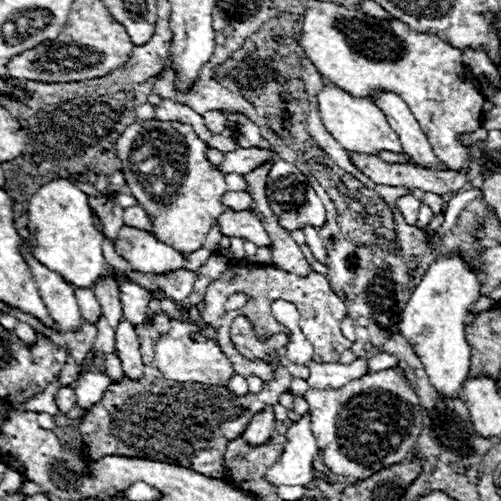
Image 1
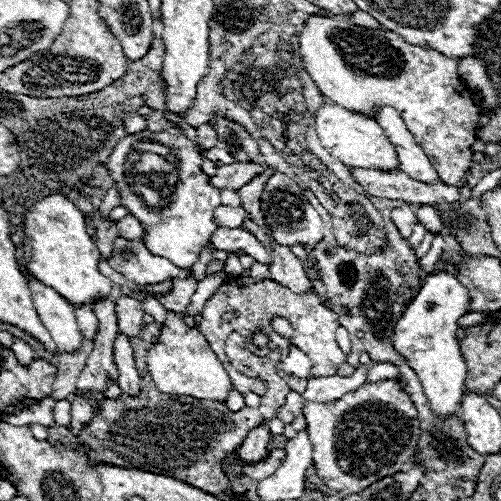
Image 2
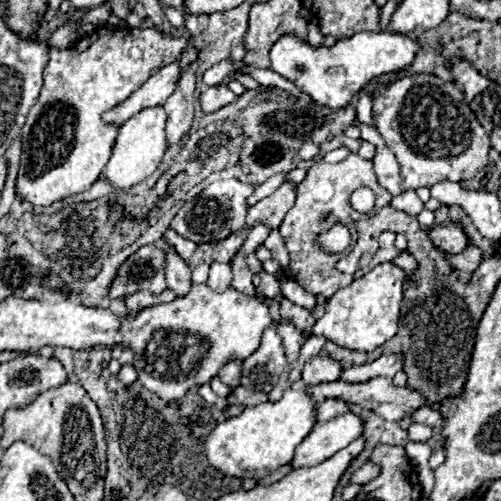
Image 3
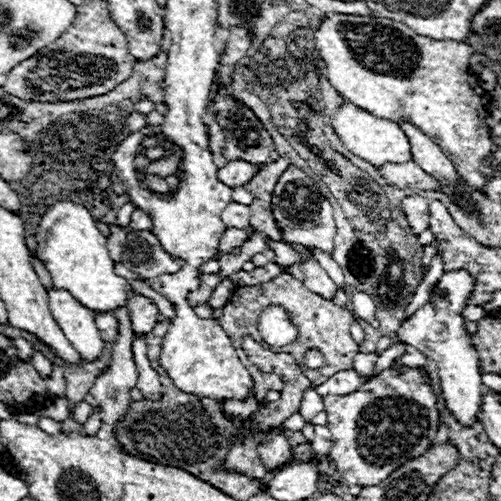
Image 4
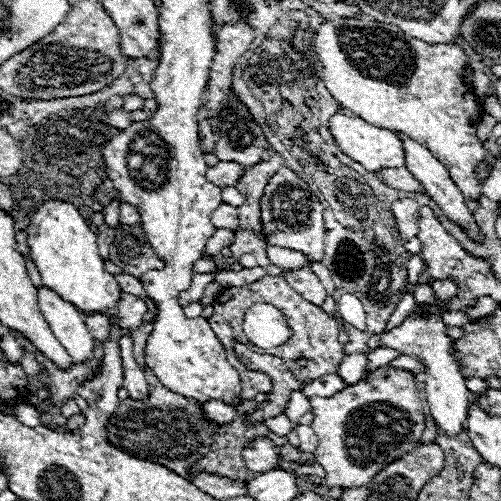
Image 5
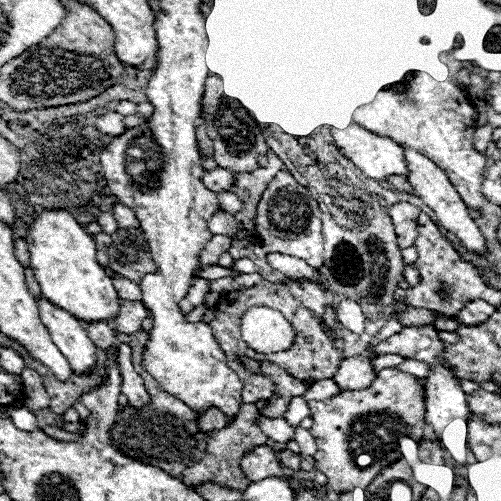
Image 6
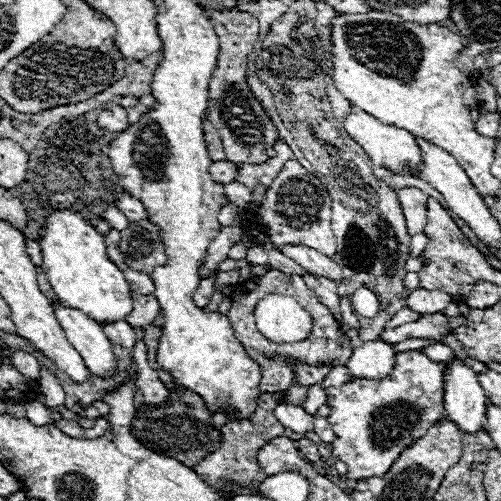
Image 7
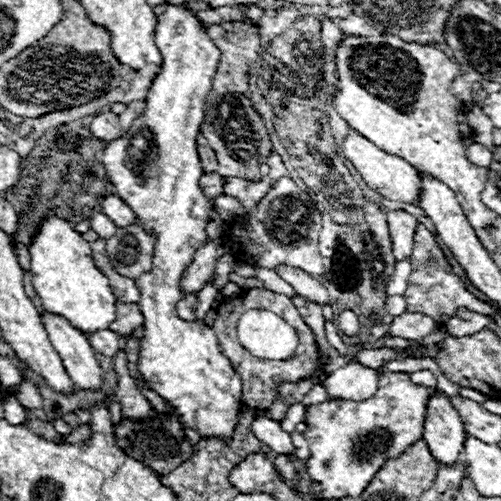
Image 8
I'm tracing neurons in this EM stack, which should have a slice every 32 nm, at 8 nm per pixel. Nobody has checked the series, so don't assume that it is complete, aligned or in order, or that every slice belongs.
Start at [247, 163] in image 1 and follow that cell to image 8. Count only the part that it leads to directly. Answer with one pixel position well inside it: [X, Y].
[212, 184]

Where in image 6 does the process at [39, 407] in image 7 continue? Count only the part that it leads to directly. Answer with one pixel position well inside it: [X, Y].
[22, 417]

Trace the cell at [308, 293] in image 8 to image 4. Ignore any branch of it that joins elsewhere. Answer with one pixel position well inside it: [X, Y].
[286, 256]

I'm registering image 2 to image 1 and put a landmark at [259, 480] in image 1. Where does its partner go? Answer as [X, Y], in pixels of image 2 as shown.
[255, 493]

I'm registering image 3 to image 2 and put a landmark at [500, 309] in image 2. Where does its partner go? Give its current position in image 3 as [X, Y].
[300, 0]

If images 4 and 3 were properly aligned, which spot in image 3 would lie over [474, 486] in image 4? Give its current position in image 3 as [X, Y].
[489, 37]

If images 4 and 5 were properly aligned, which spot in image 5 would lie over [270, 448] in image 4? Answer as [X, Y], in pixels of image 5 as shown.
[253, 449]

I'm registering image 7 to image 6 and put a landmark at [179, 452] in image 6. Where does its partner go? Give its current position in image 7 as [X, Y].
[197, 445]

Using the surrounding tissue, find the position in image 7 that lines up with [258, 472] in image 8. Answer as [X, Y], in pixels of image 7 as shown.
[283, 457]

